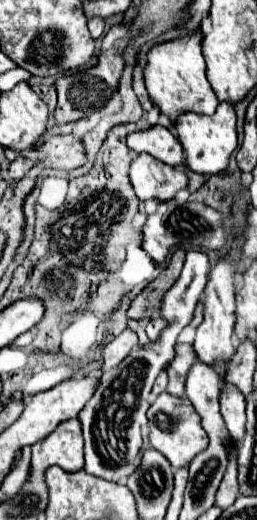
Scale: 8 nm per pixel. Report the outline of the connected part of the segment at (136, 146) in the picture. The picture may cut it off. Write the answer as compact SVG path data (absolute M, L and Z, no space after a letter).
M161 125L143 129L143 131L133 131L127 135L127 145L129 149L143 153L147 151L155 159L167 163L167 165L181 165L183 163L183 147L179 147L179 141L175 135Z

